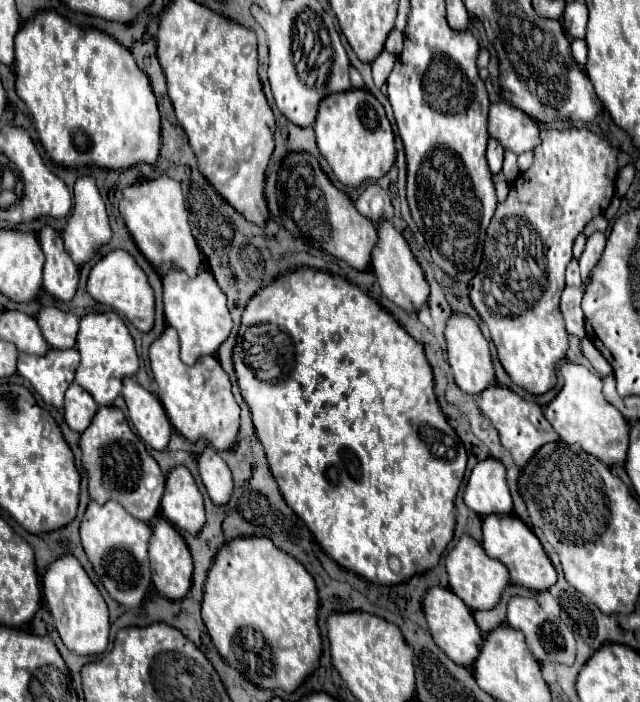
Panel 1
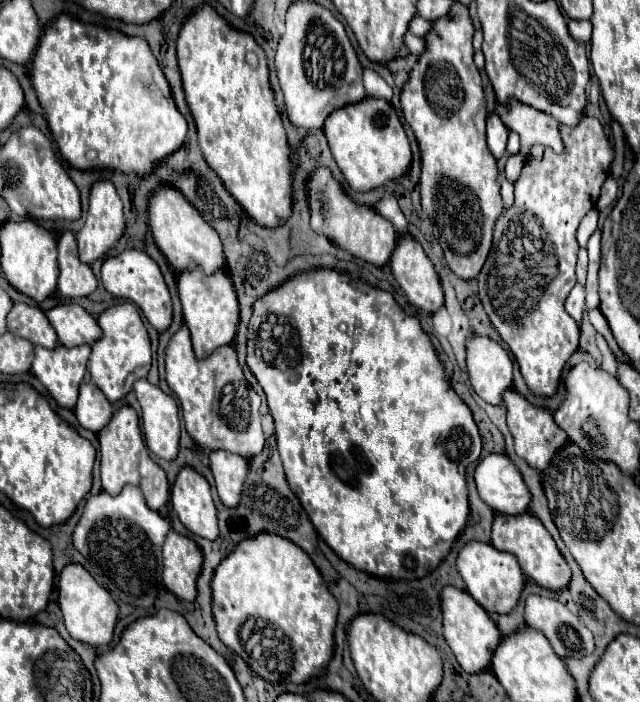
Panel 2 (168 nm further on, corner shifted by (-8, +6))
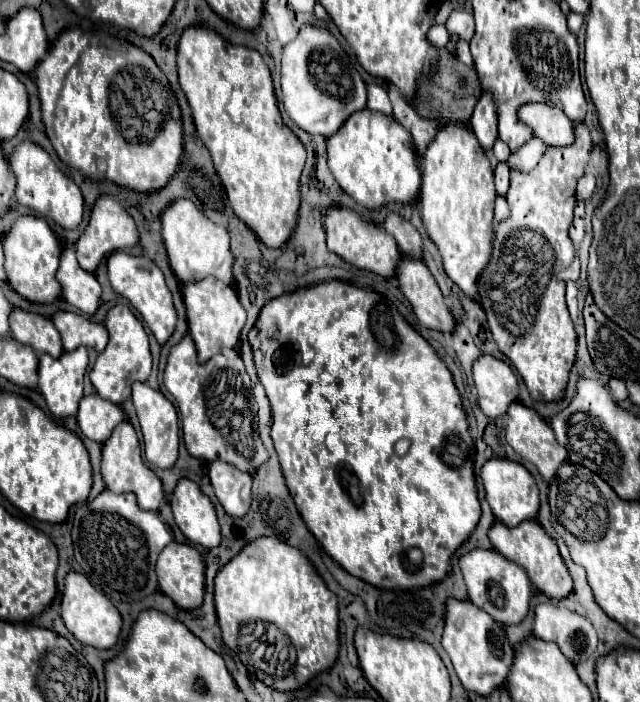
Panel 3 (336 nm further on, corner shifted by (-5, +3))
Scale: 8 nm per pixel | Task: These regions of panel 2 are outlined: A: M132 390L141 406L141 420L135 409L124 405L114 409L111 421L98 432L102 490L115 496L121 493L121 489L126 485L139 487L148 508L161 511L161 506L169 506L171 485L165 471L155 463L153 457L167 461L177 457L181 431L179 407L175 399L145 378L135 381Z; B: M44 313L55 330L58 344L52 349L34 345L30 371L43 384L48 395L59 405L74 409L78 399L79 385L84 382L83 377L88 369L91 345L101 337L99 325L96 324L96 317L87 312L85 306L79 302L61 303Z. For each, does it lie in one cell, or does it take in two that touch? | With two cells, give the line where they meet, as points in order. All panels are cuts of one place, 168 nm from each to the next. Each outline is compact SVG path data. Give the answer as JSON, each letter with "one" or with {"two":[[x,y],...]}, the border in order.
{"A":{"two":[[140,420],[143,440],[147,450],[153,456]]},"B":{"two":[[58,343],[60,342],[68,346],[80,343],[90,345]]}}

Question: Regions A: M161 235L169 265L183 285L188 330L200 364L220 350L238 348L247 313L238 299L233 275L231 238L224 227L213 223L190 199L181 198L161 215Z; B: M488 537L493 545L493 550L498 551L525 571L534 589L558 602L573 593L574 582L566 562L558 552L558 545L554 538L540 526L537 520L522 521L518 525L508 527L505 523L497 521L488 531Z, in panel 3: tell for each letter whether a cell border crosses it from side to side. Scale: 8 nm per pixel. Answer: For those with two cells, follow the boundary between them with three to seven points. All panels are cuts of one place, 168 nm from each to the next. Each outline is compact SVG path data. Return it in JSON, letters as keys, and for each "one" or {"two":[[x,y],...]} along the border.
{"A":{"two":[[183,285],[187,282],[198,282],[208,275],[215,275],[225,283],[233,285]]},"B":"one"}

